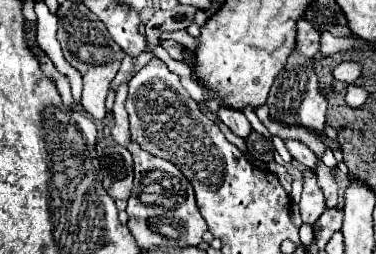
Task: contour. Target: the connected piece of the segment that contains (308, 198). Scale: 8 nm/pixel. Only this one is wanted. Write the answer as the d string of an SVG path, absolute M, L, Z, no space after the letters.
M308 169L308 171L304 171L304 189L302 189L302 199L300 199L302 223L314 227L314 223L318 221L322 211L324 211L322 189L318 189L318 185L314 181L314 173Z

